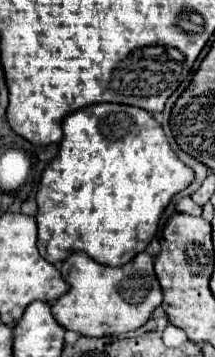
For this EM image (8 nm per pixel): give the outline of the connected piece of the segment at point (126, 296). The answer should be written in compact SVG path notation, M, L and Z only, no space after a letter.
M73 252L63 264L61 274L69 284L69 292L53 302L55 320L83 336L111 336L123 334L143 326L151 312L163 302L161 286L153 272L153 258L147 252L137 254L131 262L111 268L97 264L85 252Z

